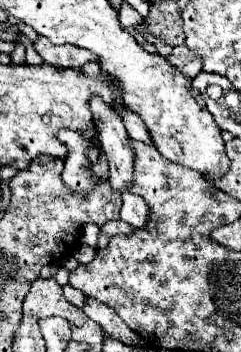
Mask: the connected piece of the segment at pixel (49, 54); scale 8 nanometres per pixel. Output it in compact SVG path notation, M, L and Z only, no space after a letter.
M38 36L38 40L32 46L44 58L44 62L60 68L80 68L82 64L96 58L92 56L92 52L84 52L82 48L76 48L72 44L54 46L46 36Z

